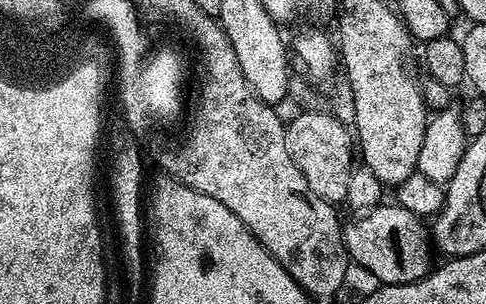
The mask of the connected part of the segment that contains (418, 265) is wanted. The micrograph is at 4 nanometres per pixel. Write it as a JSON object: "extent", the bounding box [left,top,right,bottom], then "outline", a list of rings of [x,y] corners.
{"extent":[343,202,434,284],"outline":[[[395,202],[381,203],[380,207],[357,215],[343,225],[344,245],[349,261],[365,268],[380,284],[409,284],[427,276],[433,267],[434,245],[429,229],[421,217],[410,214]]]}

